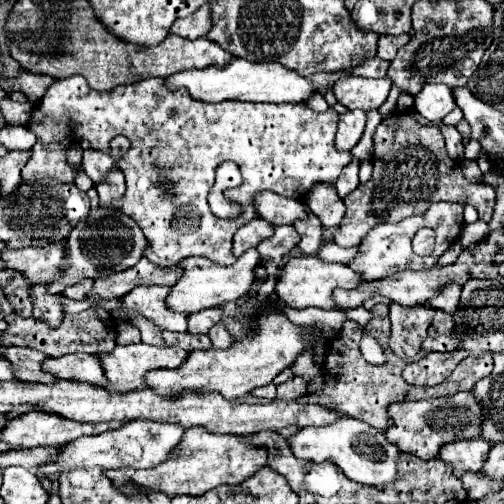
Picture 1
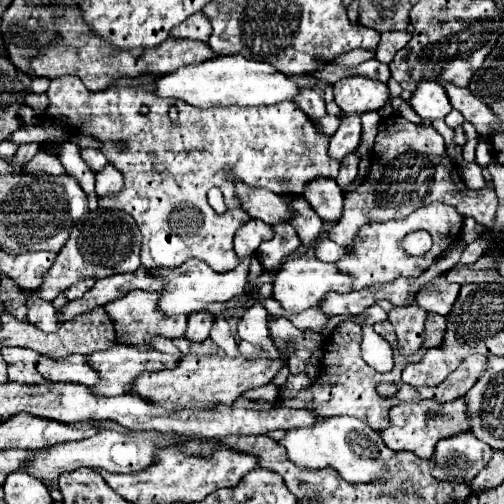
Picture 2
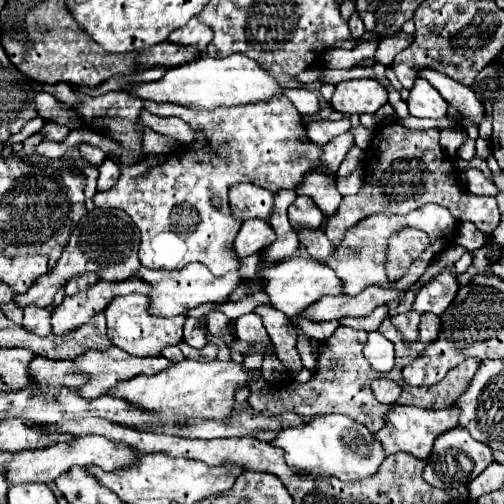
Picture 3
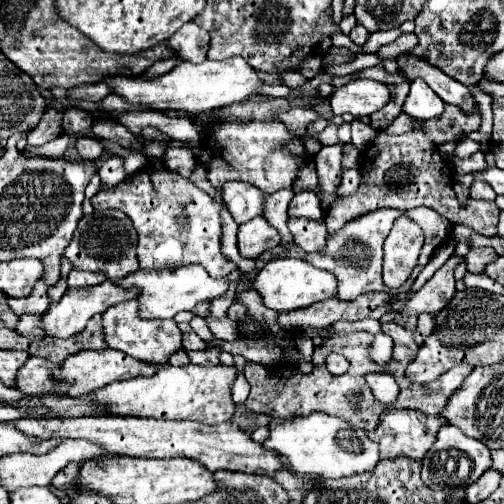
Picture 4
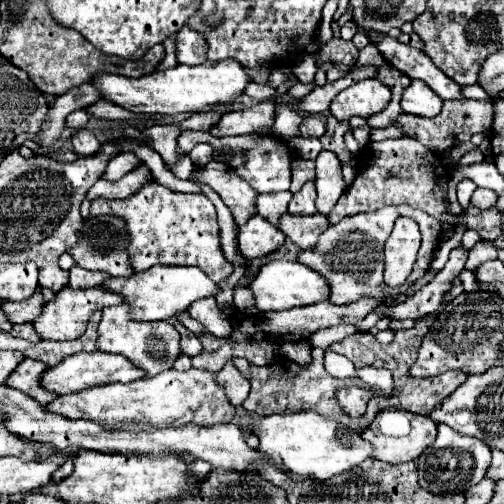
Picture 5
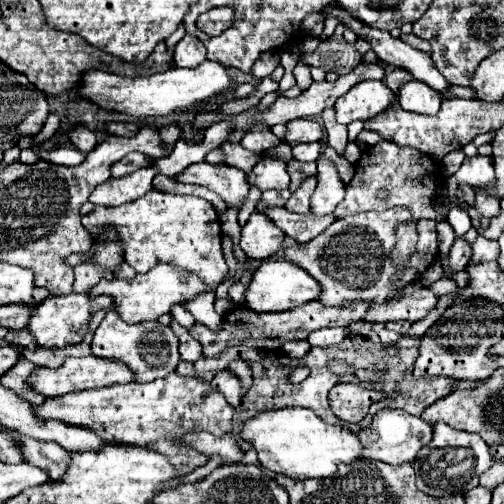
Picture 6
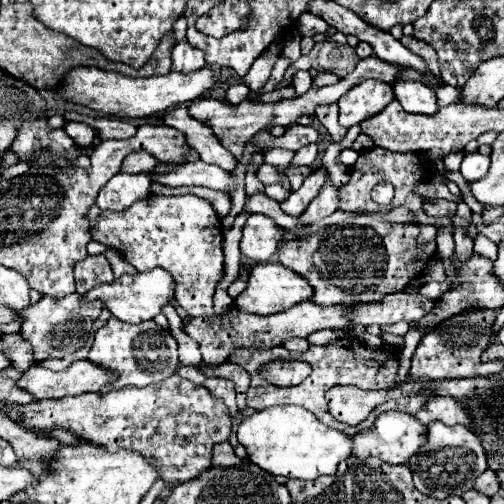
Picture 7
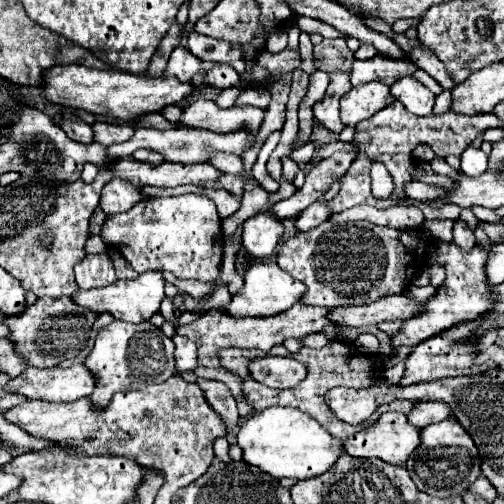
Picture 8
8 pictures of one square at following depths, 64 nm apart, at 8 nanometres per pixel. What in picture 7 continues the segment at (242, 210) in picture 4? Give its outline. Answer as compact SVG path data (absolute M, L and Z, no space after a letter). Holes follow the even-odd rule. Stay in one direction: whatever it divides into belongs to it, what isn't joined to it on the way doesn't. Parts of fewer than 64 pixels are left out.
M202 160L186 162L182 166L170 168L166 172L150 172L154 182L160 182L164 186L206 186L212 190L224 190L230 192L236 184L234 174L224 172L218 166L204 164Z

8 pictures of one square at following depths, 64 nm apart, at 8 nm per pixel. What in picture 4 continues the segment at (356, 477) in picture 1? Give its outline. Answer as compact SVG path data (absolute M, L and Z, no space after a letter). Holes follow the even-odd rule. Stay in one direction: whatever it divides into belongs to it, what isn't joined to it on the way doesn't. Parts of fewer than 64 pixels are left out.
M312 412L310 416L294 418L272 418L268 422L270 436L264 440L266 450L274 450L286 468L298 474L310 474L318 478L344 478L360 472L368 472L378 462L378 448L368 440L366 432L352 428L346 420L328 416L322 412Z

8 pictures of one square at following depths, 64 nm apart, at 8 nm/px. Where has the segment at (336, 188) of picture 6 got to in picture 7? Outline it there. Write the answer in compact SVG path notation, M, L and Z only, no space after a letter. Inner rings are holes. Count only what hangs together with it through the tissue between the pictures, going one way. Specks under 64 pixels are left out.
M330 178L326 180L326 186L322 188L322 192L310 202L310 206L306 208L306 212L300 216L300 224L302 226L310 226L310 224L316 224L318 220L330 216L336 208L338 208L338 190L332 186Z

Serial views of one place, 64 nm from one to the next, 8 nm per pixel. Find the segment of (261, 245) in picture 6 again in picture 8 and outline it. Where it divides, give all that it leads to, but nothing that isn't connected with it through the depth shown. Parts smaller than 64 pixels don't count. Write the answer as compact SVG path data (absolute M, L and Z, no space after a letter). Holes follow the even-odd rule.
M256 214L244 222L242 246L254 258L270 258L284 234L284 226L270 214Z

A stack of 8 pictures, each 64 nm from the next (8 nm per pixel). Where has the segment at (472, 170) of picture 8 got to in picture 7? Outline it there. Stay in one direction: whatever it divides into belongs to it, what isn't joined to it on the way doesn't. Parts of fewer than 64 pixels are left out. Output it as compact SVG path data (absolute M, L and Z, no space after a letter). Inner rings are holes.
M466 152L462 166L460 166L460 174L464 176L467 182L479 180L488 174L488 166L490 166L490 158L482 156L480 152Z

